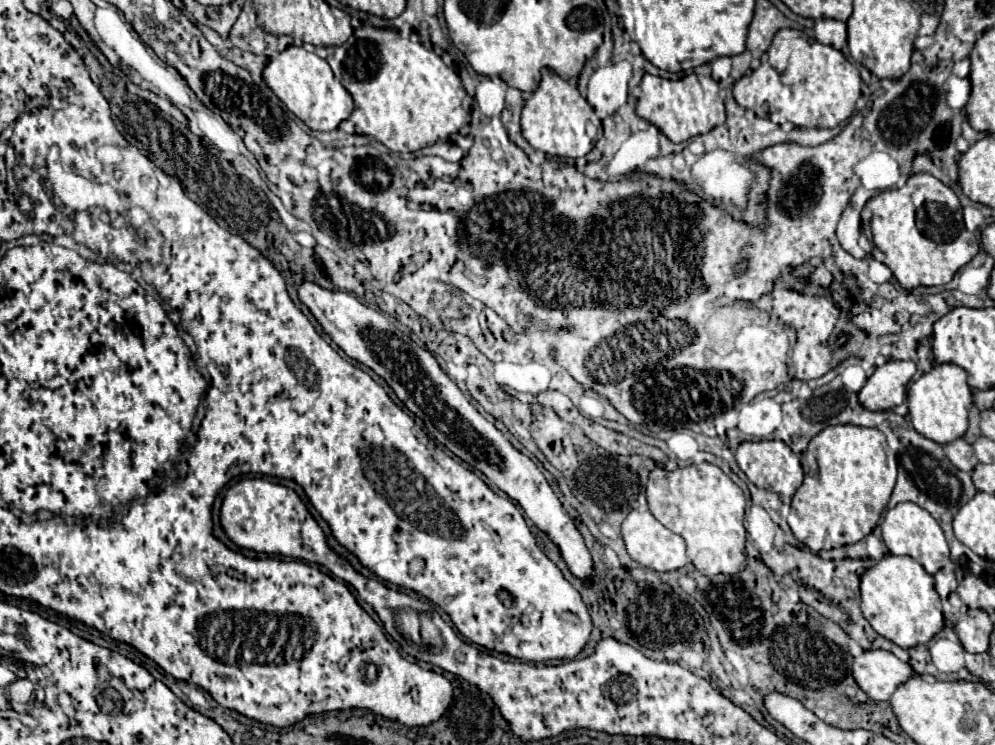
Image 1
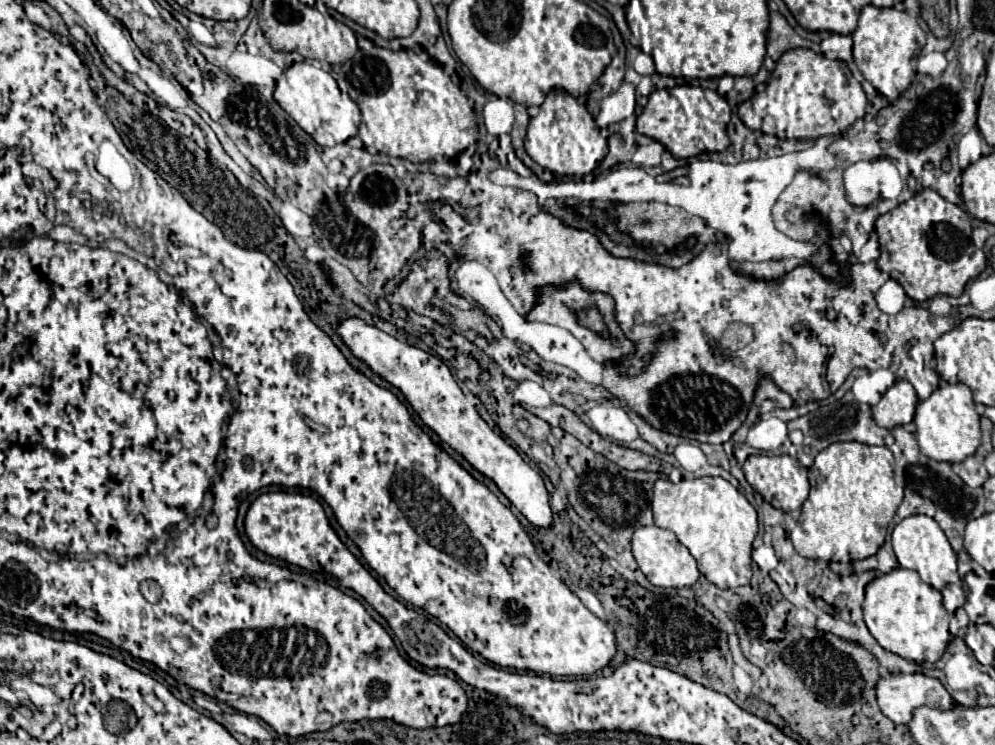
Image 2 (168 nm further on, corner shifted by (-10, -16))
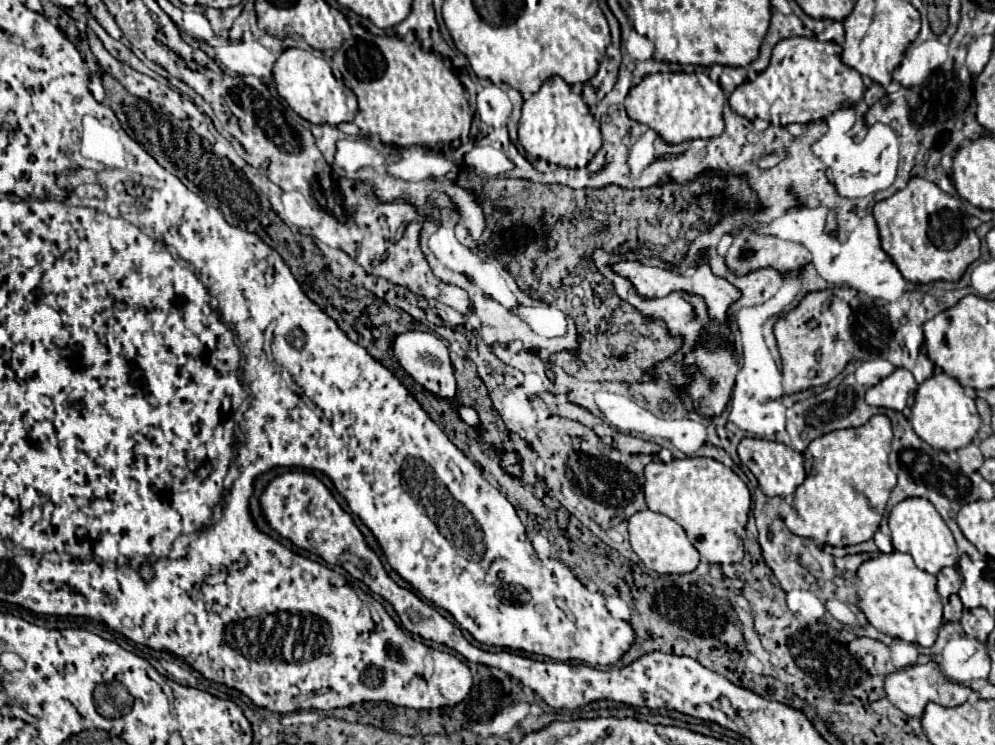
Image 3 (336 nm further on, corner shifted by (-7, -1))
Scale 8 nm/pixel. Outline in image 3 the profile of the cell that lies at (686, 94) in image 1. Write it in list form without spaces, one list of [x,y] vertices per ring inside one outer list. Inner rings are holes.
[[[672,63],[669,71],[674,73],[647,75],[639,85],[631,87],[625,99],[627,115],[637,123],[655,129],[661,139],[671,145],[689,139],[719,137],[724,131],[723,108],[727,102],[720,85],[703,73],[697,76],[692,65]]]

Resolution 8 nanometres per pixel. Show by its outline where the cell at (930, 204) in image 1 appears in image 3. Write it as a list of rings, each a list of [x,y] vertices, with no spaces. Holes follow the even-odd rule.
[[[911,177],[905,189],[876,203],[873,217],[879,227],[883,251],[911,283],[959,281],[965,269],[979,259],[979,237],[975,231],[973,237],[967,235],[959,201],[927,179]]]

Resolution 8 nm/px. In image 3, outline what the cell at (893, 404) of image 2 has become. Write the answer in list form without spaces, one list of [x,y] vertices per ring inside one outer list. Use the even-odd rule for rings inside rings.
[[[895,369],[891,377],[885,377],[879,381],[879,385],[873,385],[867,391],[867,405],[873,407],[885,407],[885,409],[895,409],[903,411],[905,407],[913,405],[917,391],[917,381],[907,369]]]

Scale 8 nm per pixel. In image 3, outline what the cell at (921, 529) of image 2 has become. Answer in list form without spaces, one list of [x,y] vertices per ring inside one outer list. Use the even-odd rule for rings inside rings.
[[[909,497],[901,503],[897,503],[889,513],[889,529],[891,529],[891,541],[893,549],[901,553],[909,553],[915,559],[915,565],[927,573],[937,575],[943,567],[955,567],[957,565],[957,545],[955,539],[937,513],[937,509],[927,501],[919,497]]]

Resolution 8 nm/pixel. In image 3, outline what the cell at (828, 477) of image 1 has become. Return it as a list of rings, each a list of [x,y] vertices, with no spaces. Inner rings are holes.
[[[875,415],[861,427],[831,431],[827,435],[813,439],[811,445],[807,447],[807,451],[803,453],[807,479],[795,489],[793,503],[791,503],[796,515],[787,515],[784,518],[784,523],[789,531],[799,537],[813,537],[813,539],[833,545],[833,547],[847,547],[847,545],[857,545],[857,543],[869,541],[873,537],[873,533],[879,529],[891,489],[897,485],[899,453],[895,453],[895,457],[892,457],[892,452],[887,451],[892,440],[892,423],[885,415]]]

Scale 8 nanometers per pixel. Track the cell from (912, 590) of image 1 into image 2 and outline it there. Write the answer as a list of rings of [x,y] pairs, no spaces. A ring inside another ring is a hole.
[[[894,568],[892,572],[868,582],[862,610],[864,622],[878,644],[906,660],[936,662],[942,658],[950,642],[948,612],[942,606],[942,594],[924,584],[914,570]]]

